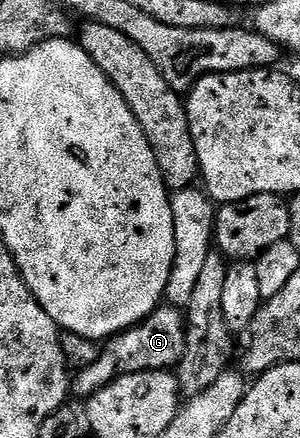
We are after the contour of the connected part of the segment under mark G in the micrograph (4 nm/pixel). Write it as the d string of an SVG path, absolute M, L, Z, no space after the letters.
M160 306L151 312L139 324L135 324L131 328L127 328L123 332L118 332L116 336L110 337L106 341L105 347L100 351L97 362L93 362L93 366L85 366L78 369L74 373L71 381L71 392L74 395L89 398L93 394L97 394L105 386L109 386L117 378L121 378L125 374L141 374L142 372L165 372L168 370L178 369L181 358L187 352L187 318L186 315L178 307Z

